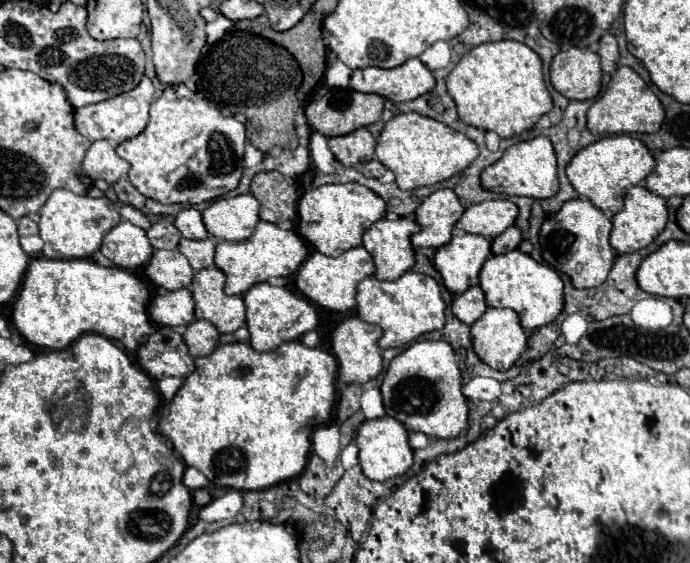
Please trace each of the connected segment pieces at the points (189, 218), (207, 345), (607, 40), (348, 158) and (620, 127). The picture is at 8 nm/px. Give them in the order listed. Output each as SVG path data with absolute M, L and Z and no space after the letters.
M186 207L182 209L176 219L174 219L174 227L182 233L182 237L186 239L206 239L208 231L202 223L202 215L200 211L196 211L194 207Z
M192 321L186 327L186 333L182 337L190 357L200 357L200 355L210 355L214 351L214 347L218 345L220 333L208 321Z
M613 35L602 36L598 43L597 54L600 55L601 67L604 73L612 75L618 67L620 59L619 47L616 38Z
M360 127L348 135L340 137L328 137L330 151L344 167L354 167L364 161L370 161L374 157L376 139L366 127Z
M618 67L606 91L588 109L588 131L592 135L654 133L664 121L664 109L652 89L630 67Z

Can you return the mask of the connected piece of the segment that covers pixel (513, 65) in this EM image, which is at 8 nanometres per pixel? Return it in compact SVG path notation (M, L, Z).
M504 39L474 47L452 69L446 87L466 125L496 131L500 137L512 137L530 129L552 109L552 97L542 77L542 61L530 47L518 41Z

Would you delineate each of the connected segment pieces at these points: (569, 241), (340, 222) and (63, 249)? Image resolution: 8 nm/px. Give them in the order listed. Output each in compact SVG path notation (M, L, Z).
M578 197L566 201L558 213L550 215L542 223L538 243L544 261L552 269L566 273L576 289L588 289L588 287L600 287L612 269L616 253L608 243L610 231L612 231L612 221L600 209L596 209L588 199Z
M358 183L322 185L316 189L308 189L298 199L298 233L318 253L338 257L340 253L358 247L362 243L364 229L368 229L374 221L382 219L384 211L386 203Z
M56 189L40 209L38 227L40 227L40 237L44 241L42 253L48 259L78 259L78 257L82 259L82 257L88 257L88 255L92 255L94 251L100 249L102 237L118 223L120 223L120 213L116 211L114 203L108 197L94 199L94 197L88 197L88 195L74 195L68 189Z

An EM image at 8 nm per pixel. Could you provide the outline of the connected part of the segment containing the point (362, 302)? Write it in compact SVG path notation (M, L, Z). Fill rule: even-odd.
M406 271L394 281L378 281L376 277L366 277L356 287L356 315L368 323L382 327L382 337L378 341L380 349L404 347L428 331L442 329L446 323L444 301L440 297L438 283L422 273Z

